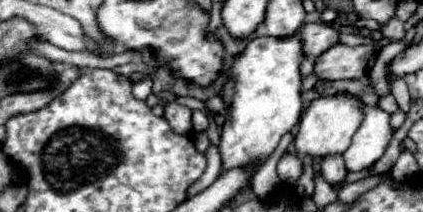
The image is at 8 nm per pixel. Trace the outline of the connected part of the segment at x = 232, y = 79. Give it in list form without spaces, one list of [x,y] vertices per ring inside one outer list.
[[[300,35],[288,39],[256,37],[236,55],[230,65],[228,81],[222,87],[222,99],[228,105],[228,115],[220,133],[222,173],[234,167],[258,167],[278,147],[284,133],[288,133],[302,115],[300,99]]]

